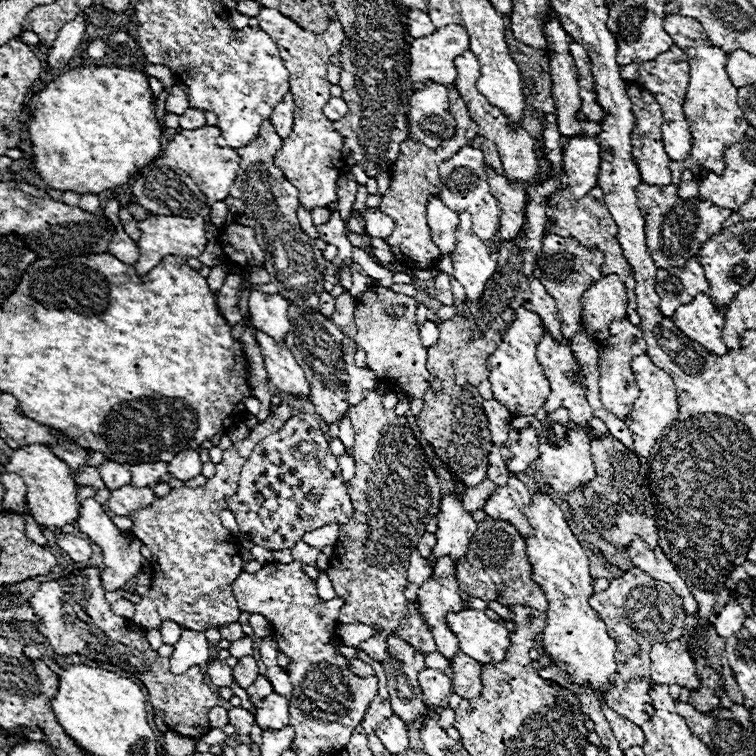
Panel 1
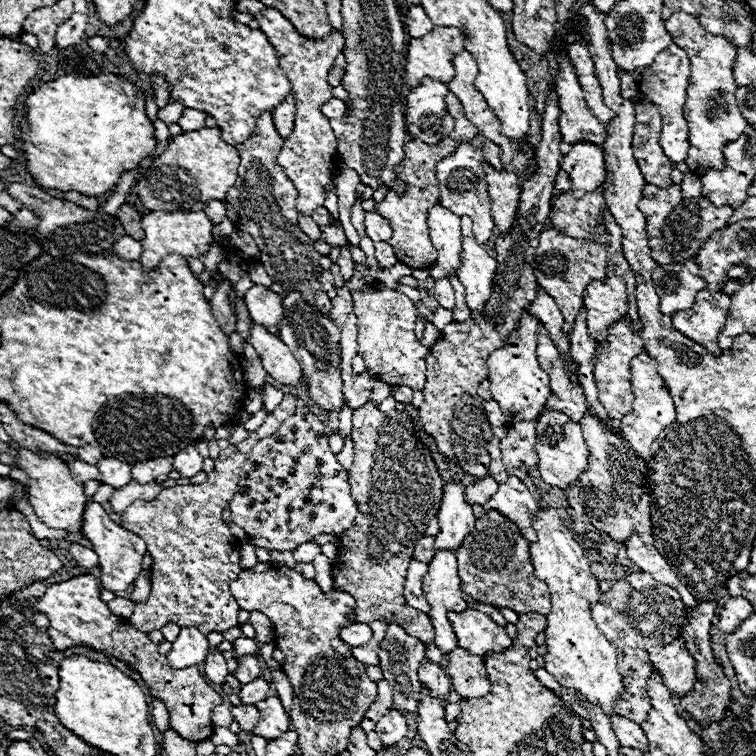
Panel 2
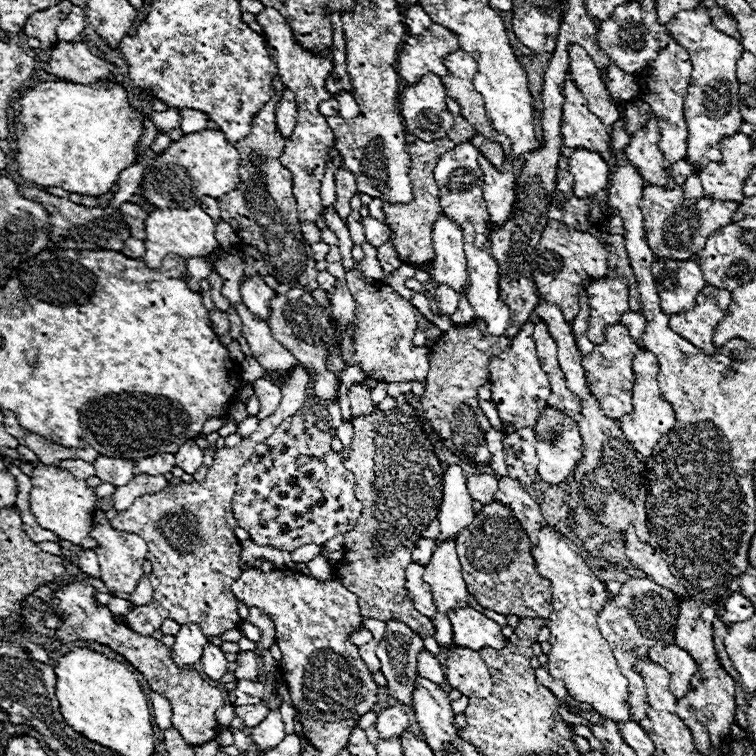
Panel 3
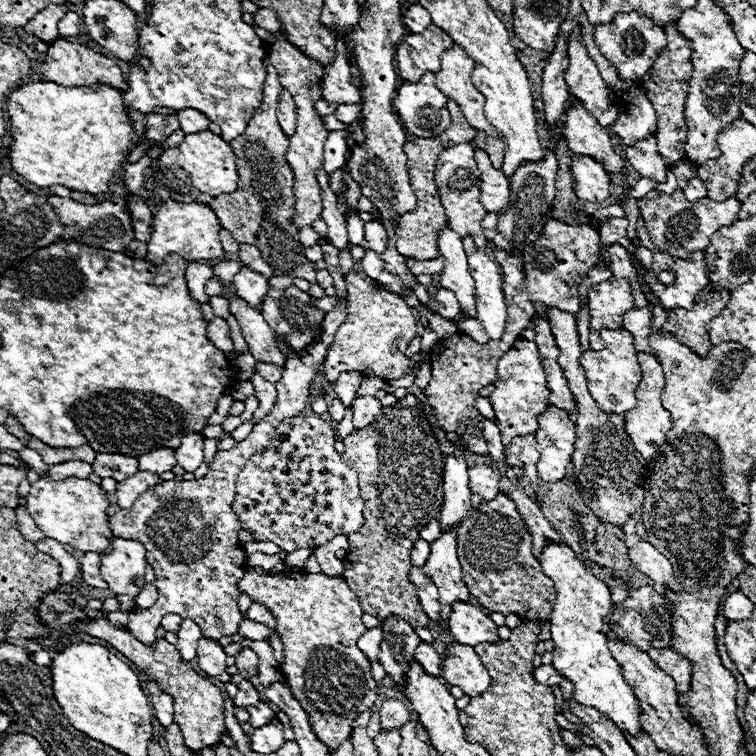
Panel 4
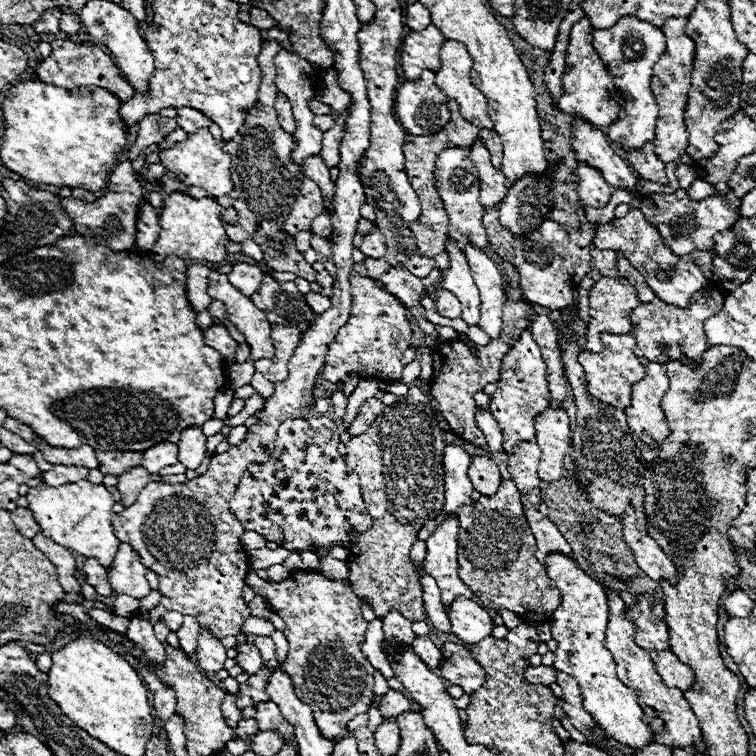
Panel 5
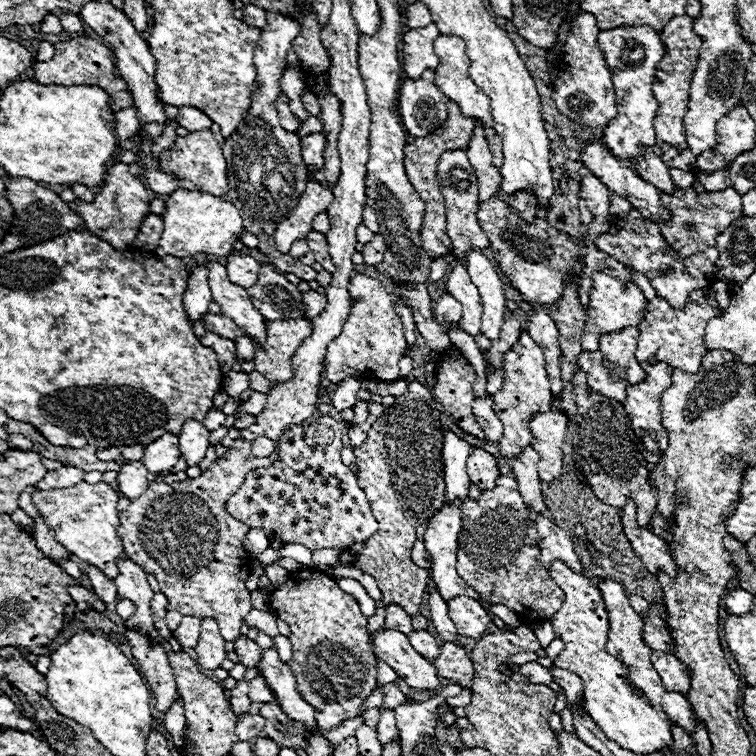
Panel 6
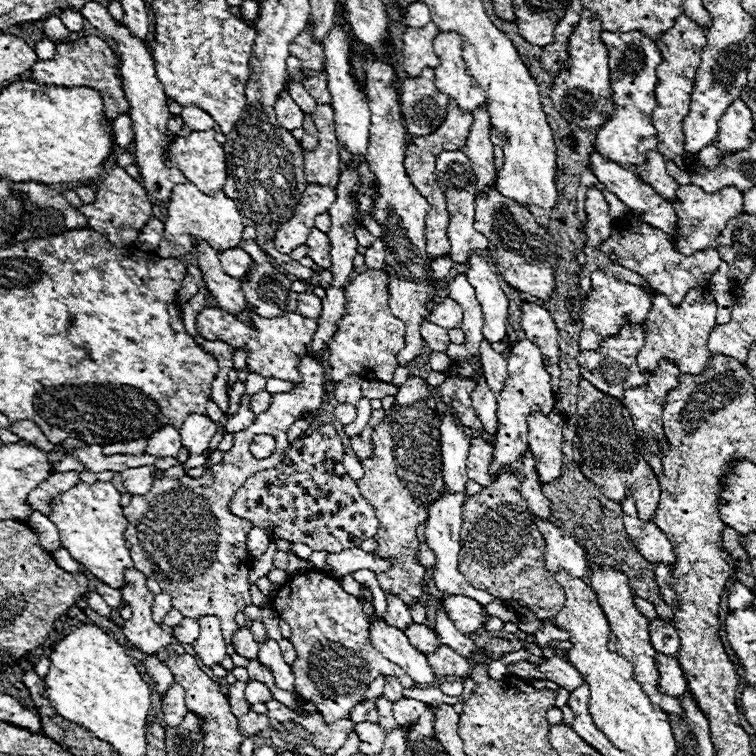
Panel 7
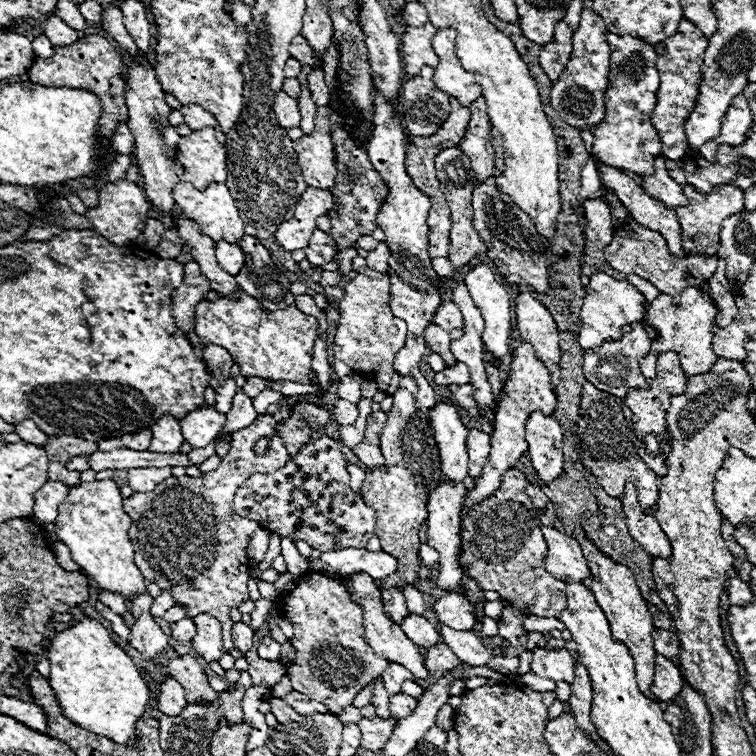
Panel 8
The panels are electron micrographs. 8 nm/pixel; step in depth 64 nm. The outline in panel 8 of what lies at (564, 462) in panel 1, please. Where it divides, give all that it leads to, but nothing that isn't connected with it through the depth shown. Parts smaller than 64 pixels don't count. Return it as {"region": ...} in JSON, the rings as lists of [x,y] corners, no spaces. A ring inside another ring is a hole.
{"region":[[[534,412],[526,422],[526,440],[528,440],[528,458],[532,460],[534,470],[546,482],[554,480],[562,472],[562,426],[554,416],[544,416]]]}

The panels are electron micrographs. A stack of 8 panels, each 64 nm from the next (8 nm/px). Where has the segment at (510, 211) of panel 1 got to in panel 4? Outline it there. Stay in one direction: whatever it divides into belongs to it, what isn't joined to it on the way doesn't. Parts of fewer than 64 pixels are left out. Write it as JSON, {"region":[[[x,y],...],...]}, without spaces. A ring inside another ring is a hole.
{"region":[[[474,148],[474,158],[476,158],[478,168],[482,172],[482,176],[480,176],[480,180],[482,180],[480,202],[488,212],[500,214],[504,210],[504,206],[508,206],[510,180],[502,174],[502,170],[496,170],[490,164],[490,158],[488,158],[488,154],[484,154],[484,150]]]}

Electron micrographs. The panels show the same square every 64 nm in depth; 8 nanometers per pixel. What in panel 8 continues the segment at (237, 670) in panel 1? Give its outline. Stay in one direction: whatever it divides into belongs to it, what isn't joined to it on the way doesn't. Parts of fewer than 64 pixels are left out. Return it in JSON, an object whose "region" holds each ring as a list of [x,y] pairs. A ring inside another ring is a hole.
{"region":[[[234,622],[232,624],[232,640],[234,640],[234,646],[240,652],[248,652],[254,646],[254,632],[252,632],[252,628],[248,624]]]}

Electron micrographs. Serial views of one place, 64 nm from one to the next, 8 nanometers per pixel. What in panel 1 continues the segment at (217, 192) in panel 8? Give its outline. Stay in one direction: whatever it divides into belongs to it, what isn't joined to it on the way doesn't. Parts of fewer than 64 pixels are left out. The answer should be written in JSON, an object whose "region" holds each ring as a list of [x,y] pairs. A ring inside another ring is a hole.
{"region":[[[150,214],[150,218],[140,222],[140,232],[142,232],[142,238],[136,242],[140,248],[140,260],[136,262],[136,272],[140,276],[146,276],[168,254],[182,254],[182,258],[198,258],[208,244],[206,220],[202,216],[182,218],[182,216]]]}

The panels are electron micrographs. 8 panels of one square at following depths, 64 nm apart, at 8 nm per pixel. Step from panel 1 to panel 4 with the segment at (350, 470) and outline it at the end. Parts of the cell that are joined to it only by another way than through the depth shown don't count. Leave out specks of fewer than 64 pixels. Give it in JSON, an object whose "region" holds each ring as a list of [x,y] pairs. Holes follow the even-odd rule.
{"region":[[[349,407],[345,410],[345,415],[343,420],[337,425],[337,430],[341,439],[346,438],[354,431],[354,427],[352,424],[352,407]]]}

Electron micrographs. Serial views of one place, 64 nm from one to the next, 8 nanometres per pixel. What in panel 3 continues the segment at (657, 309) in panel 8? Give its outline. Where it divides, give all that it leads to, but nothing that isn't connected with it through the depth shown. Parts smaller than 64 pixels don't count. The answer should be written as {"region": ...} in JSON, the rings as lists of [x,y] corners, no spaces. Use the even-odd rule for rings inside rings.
{"region":[[[706,286],[696,296],[696,306],[686,312],[670,314],[670,328],[694,346],[700,346],[704,354],[714,354],[712,328],[720,322],[724,310],[730,306],[730,292],[714,286]],[[628,310],[628,312],[622,314],[622,324],[630,330],[630,334],[632,334],[632,338],[638,342],[638,346],[644,348],[644,344],[642,344],[642,334],[644,334],[644,326],[646,326],[644,314]]]}

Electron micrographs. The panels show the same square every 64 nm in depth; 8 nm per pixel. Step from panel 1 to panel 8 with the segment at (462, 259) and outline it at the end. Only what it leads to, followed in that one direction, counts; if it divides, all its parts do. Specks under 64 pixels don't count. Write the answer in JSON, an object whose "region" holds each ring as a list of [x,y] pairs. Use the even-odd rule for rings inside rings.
{"region":[[[478,264],[474,270],[470,270],[464,278],[468,290],[470,290],[470,296],[476,304],[476,308],[480,310],[482,318],[484,318],[484,334],[482,334],[482,342],[484,342],[484,348],[488,352],[488,358],[492,360],[502,360],[504,356],[512,354],[512,348],[510,348],[510,298],[508,298],[508,292],[504,290],[504,286],[496,280],[496,274],[484,266],[484,264]]]}

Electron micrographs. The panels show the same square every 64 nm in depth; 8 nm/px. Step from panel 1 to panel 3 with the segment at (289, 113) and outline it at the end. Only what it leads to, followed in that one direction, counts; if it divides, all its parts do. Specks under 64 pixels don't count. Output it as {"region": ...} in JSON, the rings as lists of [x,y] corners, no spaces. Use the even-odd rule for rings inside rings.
{"region":[[[288,88],[282,92],[282,100],[278,102],[276,124],[280,126],[280,134],[284,134],[284,138],[292,136],[296,126],[296,104],[294,104],[294,94]]]}

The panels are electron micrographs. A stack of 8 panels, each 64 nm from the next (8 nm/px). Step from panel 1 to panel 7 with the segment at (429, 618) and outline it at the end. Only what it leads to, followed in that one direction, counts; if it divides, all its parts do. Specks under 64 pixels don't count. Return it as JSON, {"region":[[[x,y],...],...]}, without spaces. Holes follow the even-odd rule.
{"region":[[[442,492],[438,500],[430,504],[428,510],[428,520],[426,520],[426,544],[434,550],[436,554],[436,564],[434,564],[434,582],[436,588],[448,596],[448,594],[468,594],[470,598],[478,598],[480,604],[490,604],[494,602],[494,596],[490,592],[476,590],[474,586],[468,584],[468,580],[460,574],[458,570],[458,554],[460,554],[460,528],[462,528],[462,504],[466,500],[466,492]]]}

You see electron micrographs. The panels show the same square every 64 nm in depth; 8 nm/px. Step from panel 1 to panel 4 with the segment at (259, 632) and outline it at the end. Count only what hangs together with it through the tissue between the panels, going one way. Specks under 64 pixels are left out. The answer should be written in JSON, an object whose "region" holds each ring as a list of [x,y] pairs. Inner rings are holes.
{"region":[[[252,602],[252,604],[250,604],[250,608],[248,608],[248,618],[254,620],[254,622],[266,624],[266,626],[270,628],[270,632],[276,630],[276,618],[272,616],[272,612],[270,612],[266,606],[262,606],[262,604],[258,604],[258,602]]]}

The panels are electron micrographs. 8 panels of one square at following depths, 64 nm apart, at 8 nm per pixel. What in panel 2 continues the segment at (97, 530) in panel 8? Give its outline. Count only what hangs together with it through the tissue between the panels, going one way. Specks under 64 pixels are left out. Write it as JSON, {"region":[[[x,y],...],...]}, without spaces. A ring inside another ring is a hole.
{"region":[[[28,448],[18,450],[16,466],[26,470],[26,474],[30,478],[28,502],[32,504],[32,508],[34,508],[36,516],[40,518],[40,522],[44,522],[48,528],[66,530],[70,534],[82,534],[82,516],[84,516],[84,510],[86,510],[88,496],[84,494],[84,484],[76,482],[72,478],[68,466],[62,460],[54,458],[54,456],[42,458],[40,454],[30,452]]]}

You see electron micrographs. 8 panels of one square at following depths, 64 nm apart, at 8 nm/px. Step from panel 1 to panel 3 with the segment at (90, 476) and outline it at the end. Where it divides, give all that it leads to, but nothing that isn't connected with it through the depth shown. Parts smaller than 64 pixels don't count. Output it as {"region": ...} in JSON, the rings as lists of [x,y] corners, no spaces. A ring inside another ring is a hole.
{"region":[[[62,460],[58,464],[58,468],[60,470],[68,470],[70,474],[74,474],[80,480],[86,480],[86,478],[90,478],[90,476],[96,474],[94,466],[90,462],[84,462],[84,460]]]}

